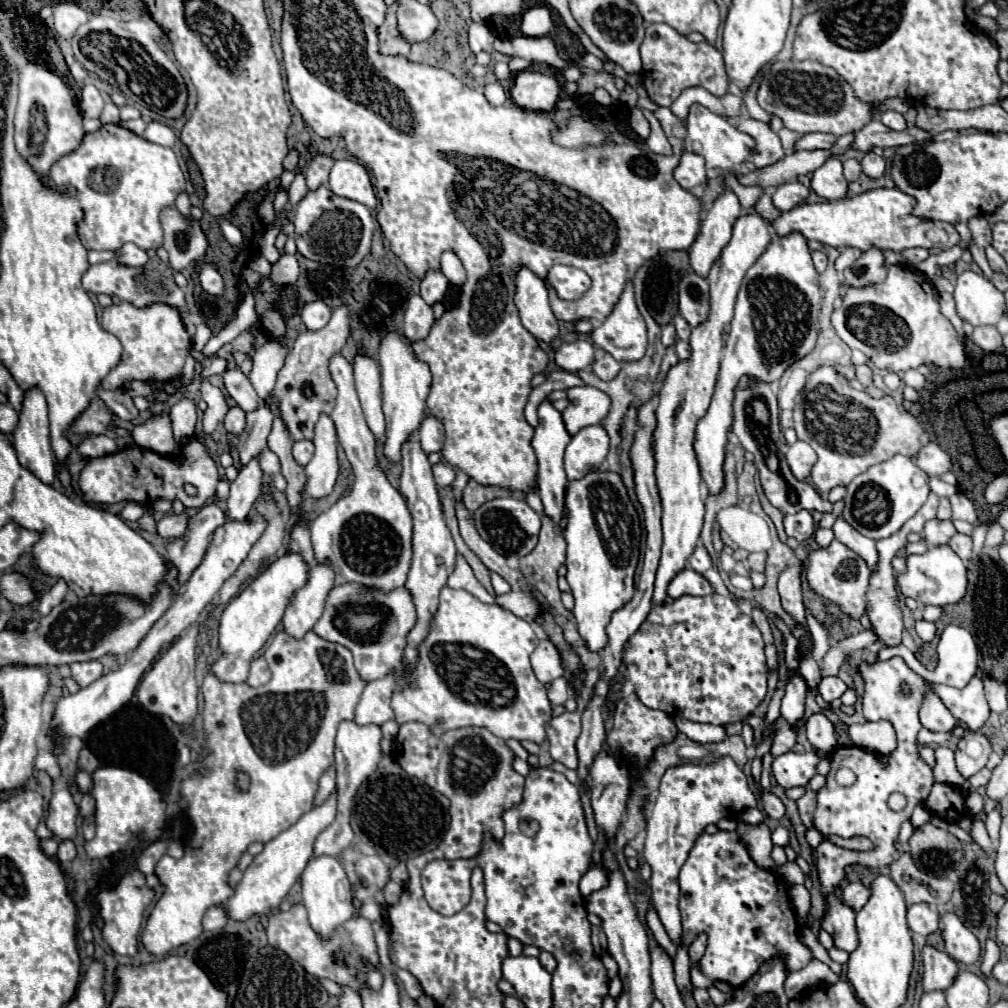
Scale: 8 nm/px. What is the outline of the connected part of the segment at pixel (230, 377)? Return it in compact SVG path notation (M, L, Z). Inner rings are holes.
M226 369L224 371L224 385L228 395L240 405L244 411L252 411L258 405L258 393L252 389L252 383L248 375L244 375L240 369Z

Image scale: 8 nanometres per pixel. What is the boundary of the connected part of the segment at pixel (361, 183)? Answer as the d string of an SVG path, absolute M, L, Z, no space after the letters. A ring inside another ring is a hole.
M356 157L338 159L330 171L330 189L346 199L354 199L374 209L378 199L372 189L370 173Z

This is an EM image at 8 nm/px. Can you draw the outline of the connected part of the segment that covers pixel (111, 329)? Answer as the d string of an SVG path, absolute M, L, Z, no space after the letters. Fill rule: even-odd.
M122 301L118 305L106 307L100 325L104 331L118 337L124 347L120 363L102 379L102 389L122 389L122 385L130 379L170 381L182 375L182 367L188 351L192 349L192 343L182 315L176 307L168 303L150 303L146 307L136 307L128 301Z

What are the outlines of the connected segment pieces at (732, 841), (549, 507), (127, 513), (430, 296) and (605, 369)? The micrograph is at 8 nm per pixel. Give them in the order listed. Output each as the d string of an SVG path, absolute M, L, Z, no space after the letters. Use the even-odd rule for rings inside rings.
M718 831L716 835L708 835L708 833L700 835L700 841L696 841L692 853L688 855L686 863L680 869L680 913L682 913L686 943L690 943L694 935L698 935L700 931L708 935L706 953L700 959L700 965L702 965L702 973L708 979L712 981L720 979L714 981L714 987L720 989L722 993L732 995L732 987L740 987L744 981L748 981L748 977L752 977L756 969L774 955L786 957L788 967L792 971L802 969L812 959L812 951L806 945L802 945L798 939L798 923L790 909L790 901L782 877L758 867L750 859L746 845L742 843L736 831Z
M548 397L540 403L538 417L540 417L540 423L538 423L534 439L532 439L532 447L534 447L536 457L538 457L538 479L536 481L538 481L538 489L540 489L544 513L554 523L560 523L562 517L564 517L564 493L566 493L566 485L568 485L562 457L564 457L564 449L566 449L566 445L570 443L572 437L570 437L570 433L564 427L562 413L554 409L554 405L552 405L552 401Z
M126 505L122 509L122 513L120 513L120 517L124 521L138 521L142 515L144 515L144 507L142 505Z
M430 269L420 283L420 295L424 297L424 301L428 301L428 305L434 305L436 301L440 301L446 289L448 289L448 279L440 269Z
M604 355L604 357L600 357L600 359L596 359L594 363L592 363L592 367L594 367L594 373L600 377L600 379L604 379L604 381L610 381L610 379L614 379L618 373L620 373L620 369L622 369L622 365L620 365L620 361L616 361L612 355Z

